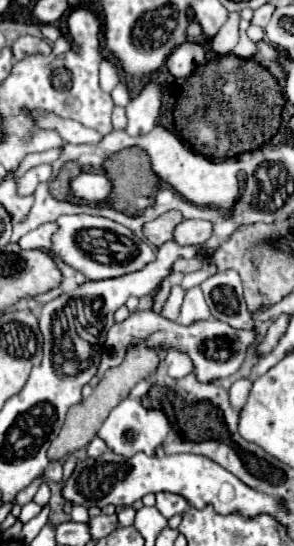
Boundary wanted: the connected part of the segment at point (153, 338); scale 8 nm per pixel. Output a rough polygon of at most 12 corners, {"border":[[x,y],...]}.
{"border":[[133,312],[107,332],[101,378],[129,344],[185,350],[201,382],[241,368],[255,328],[215,318],[181,326]]}

